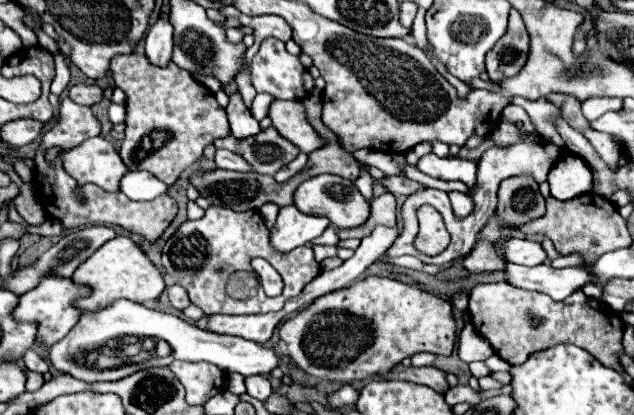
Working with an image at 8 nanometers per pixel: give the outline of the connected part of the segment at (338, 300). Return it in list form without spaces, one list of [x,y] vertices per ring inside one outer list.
[[[369,276],[349,288],[325,294],[289,318],[281,330],[291,360],[309,376],[345,382],[389,372],[417,352],[451,356],[457,340],[453,306],[441,296],[387,276]]]

